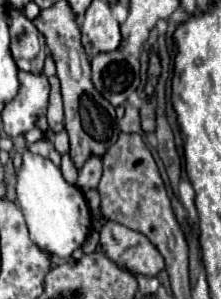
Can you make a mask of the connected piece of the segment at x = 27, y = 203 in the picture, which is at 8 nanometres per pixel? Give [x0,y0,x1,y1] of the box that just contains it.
[17,154,91,258]

